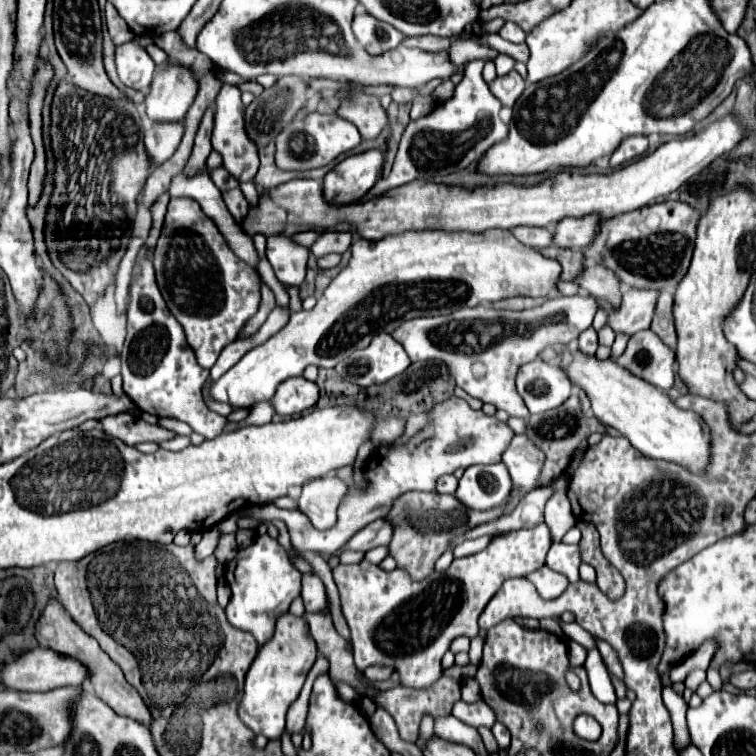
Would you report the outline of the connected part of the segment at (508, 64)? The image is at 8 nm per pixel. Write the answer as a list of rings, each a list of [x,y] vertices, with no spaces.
[[[498,55],[494,63],[496,63],[496,73],[502,77],[502,75],[506,75],[506,73],[508,73],[508,69],[512,69],[512,67],[514,67],[514,63],[516,63],[516,61],[514,61],[512,57],[508,57],[508,55]]]

